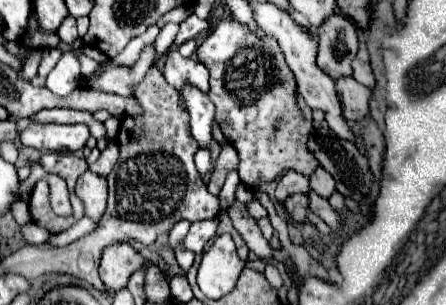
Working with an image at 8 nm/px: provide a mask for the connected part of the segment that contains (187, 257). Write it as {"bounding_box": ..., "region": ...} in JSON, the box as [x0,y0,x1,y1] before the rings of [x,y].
{"bounding_box":[176,250,194,274],"region":[[[176,250],[178,252],[178,256],[176,256],[176,260],[178,260],[178,266],[180,266],[180,270],[182,270],[182,274],[186,274],[188,270],[190,270],[190,266],[192,266],[192,262],[194,262],[194,252],[188,252],[188,250]]]}

